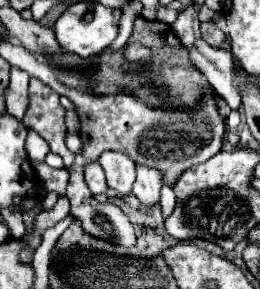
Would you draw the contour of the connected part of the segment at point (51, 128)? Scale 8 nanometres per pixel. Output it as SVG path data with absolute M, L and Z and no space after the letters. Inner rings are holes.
M30 78L28 86L28 110L22 118L24 126L38 132L50 146L54 154L64 158L66 168L72 166L74 154L66 148L68 128L64 124L64 106L60 104L60 94L56 94L50 86L40 80Z

